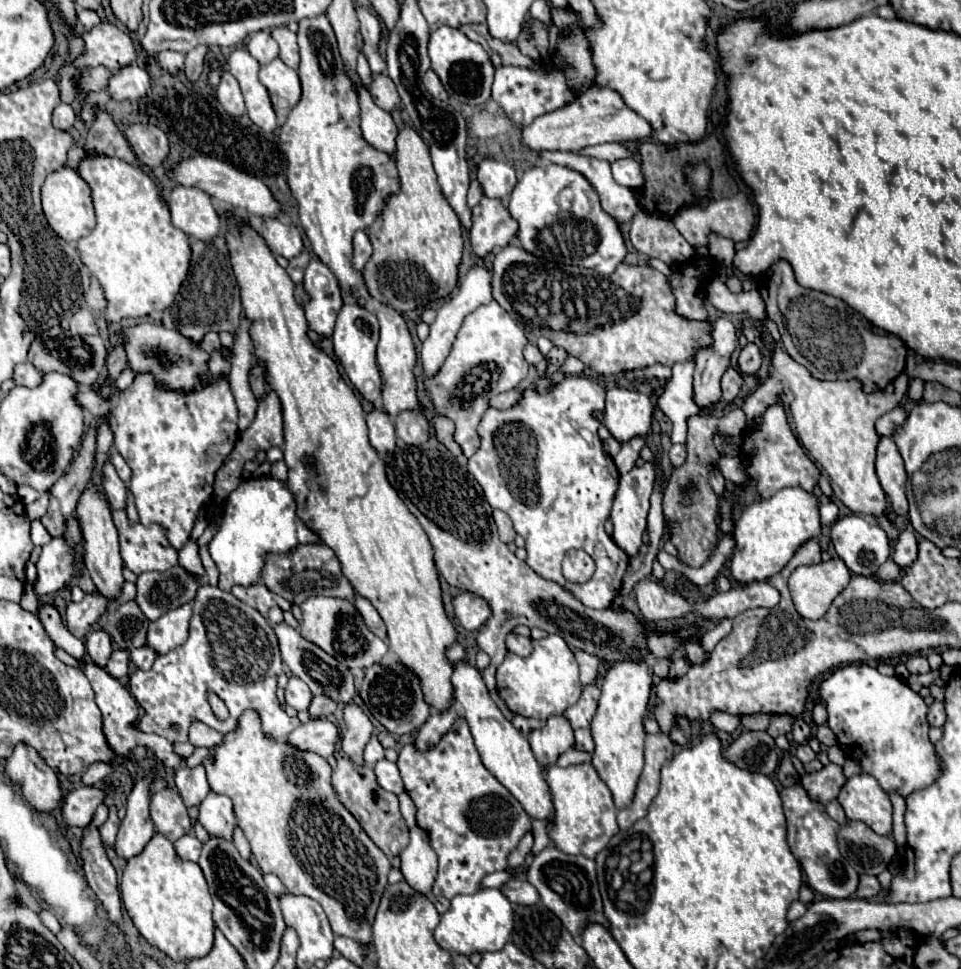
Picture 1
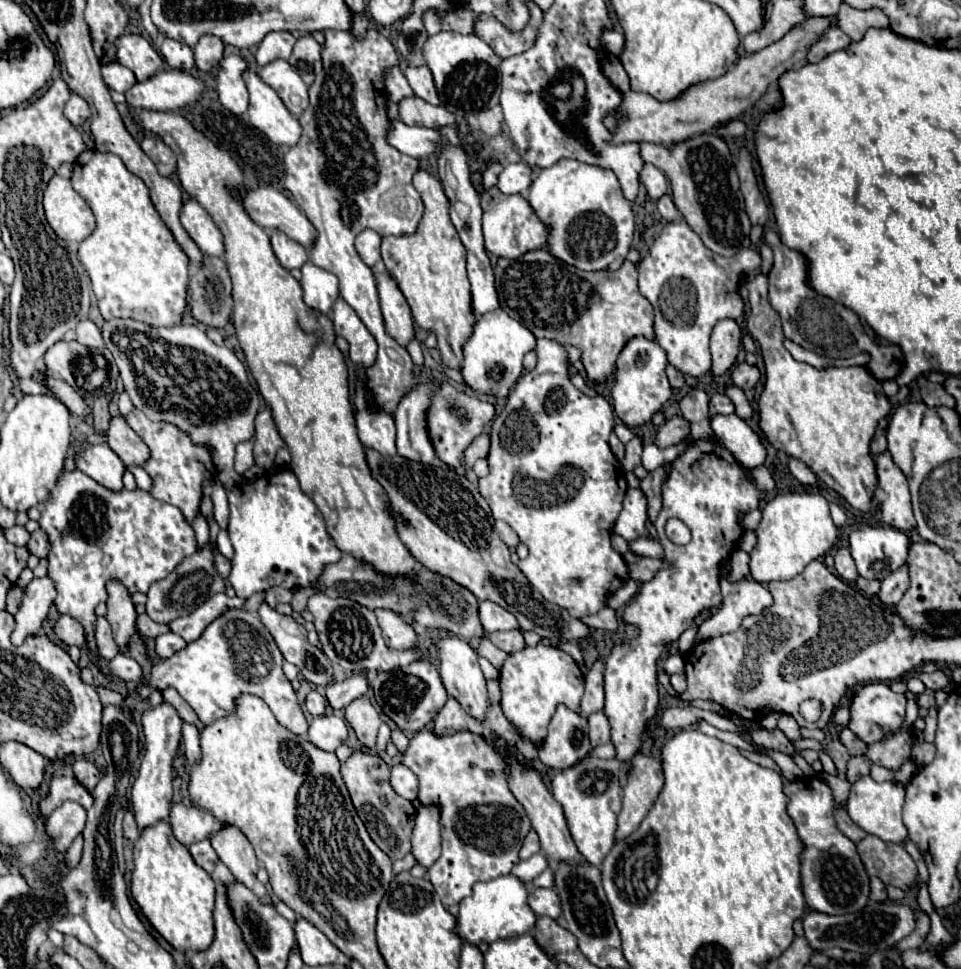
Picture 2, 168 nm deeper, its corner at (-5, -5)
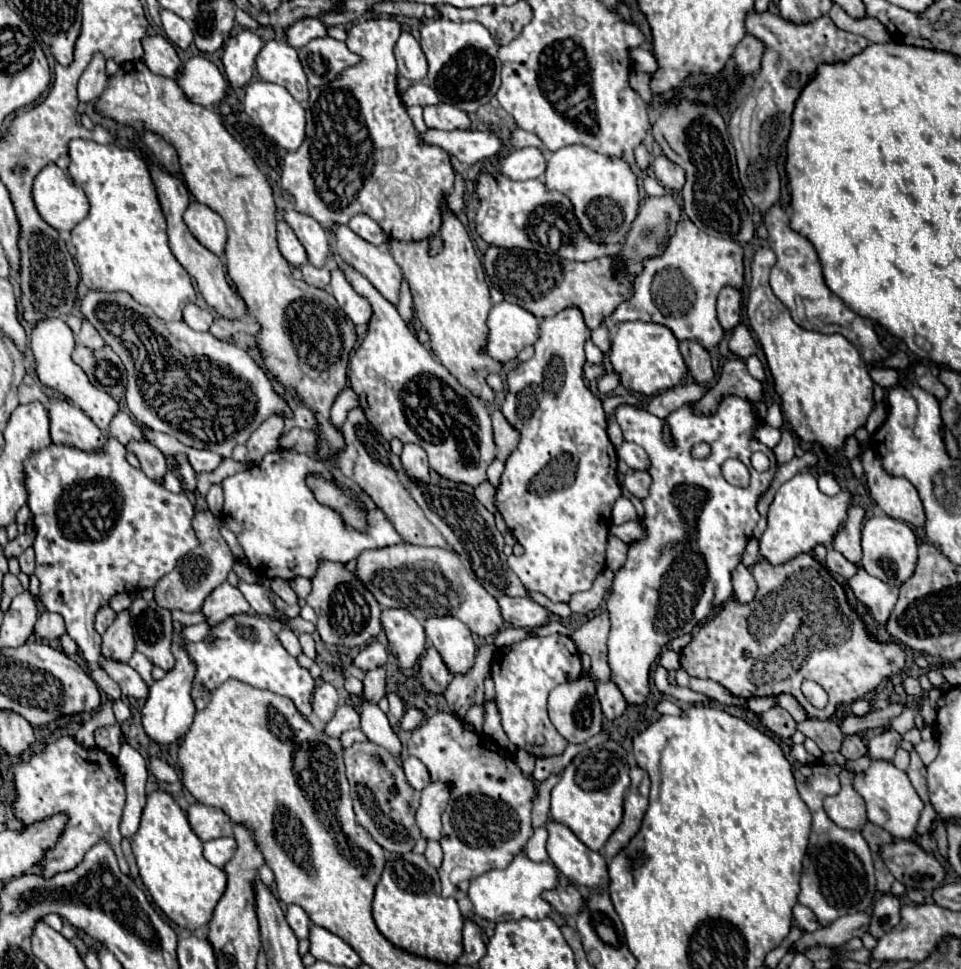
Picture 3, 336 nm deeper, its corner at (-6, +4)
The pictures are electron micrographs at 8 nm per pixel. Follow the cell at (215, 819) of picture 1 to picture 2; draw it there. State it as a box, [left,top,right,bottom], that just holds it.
[210,824,270,902]

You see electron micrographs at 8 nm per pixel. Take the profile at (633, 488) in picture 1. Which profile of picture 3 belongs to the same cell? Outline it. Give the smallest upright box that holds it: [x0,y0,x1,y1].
[611,497,637,525]

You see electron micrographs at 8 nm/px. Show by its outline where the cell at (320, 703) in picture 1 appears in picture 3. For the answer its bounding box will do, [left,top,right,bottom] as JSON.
[353,641,387,671]

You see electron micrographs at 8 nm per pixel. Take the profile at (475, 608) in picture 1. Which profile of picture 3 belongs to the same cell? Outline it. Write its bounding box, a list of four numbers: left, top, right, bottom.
[499,597,551,629]

